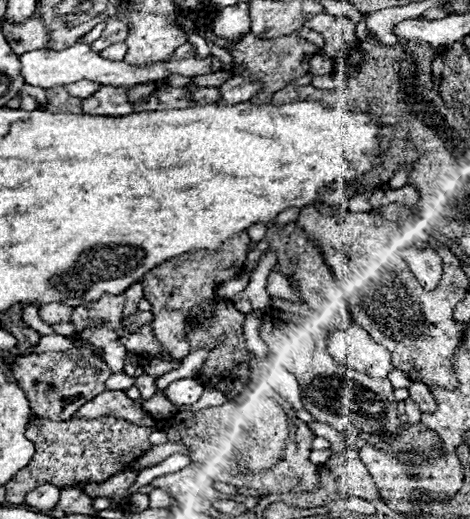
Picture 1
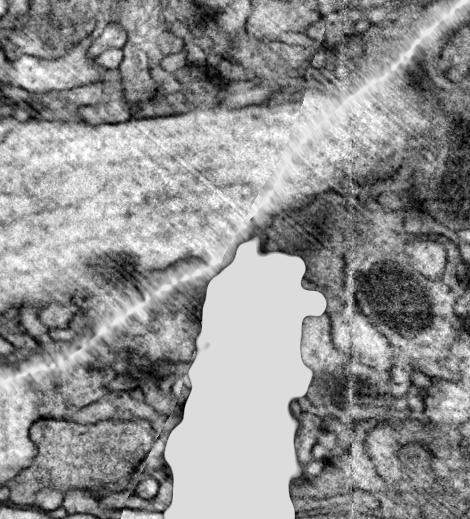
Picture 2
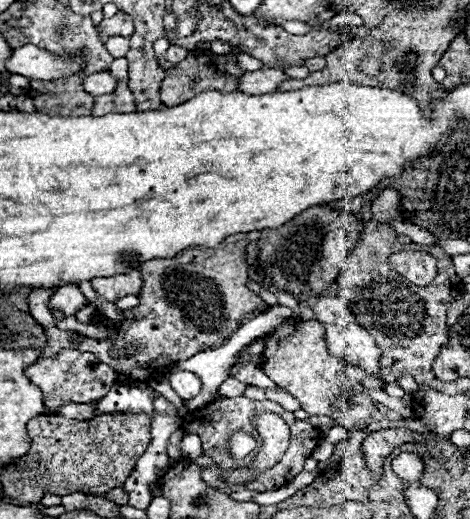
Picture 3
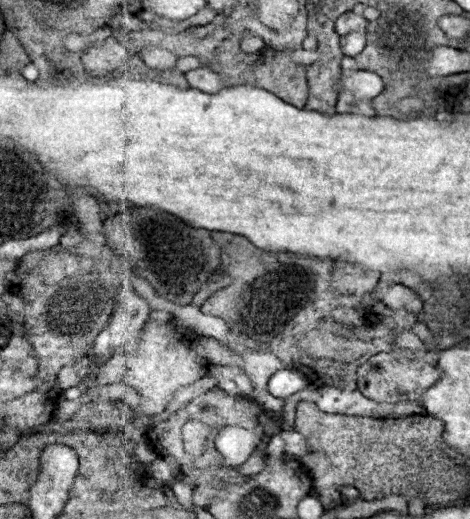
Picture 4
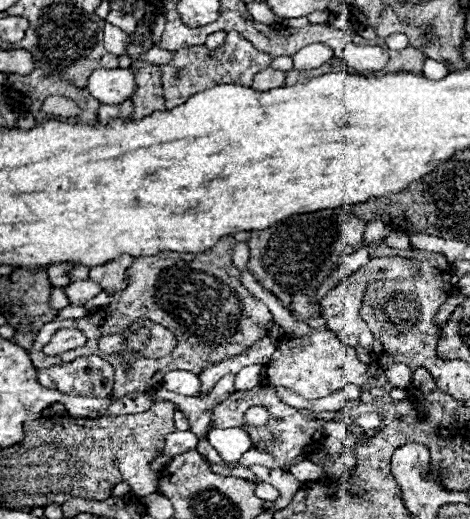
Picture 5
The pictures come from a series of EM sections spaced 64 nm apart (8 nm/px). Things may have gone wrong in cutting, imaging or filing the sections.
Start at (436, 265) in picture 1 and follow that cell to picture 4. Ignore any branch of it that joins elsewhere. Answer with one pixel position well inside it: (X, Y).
(55, 267)

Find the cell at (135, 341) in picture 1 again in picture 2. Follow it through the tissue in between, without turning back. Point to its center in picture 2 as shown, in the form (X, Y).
(115, 339)

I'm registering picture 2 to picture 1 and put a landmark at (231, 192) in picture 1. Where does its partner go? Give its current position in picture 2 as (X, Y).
(227, 199)

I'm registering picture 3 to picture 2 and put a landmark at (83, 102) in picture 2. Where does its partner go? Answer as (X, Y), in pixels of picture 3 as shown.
(90, 92)

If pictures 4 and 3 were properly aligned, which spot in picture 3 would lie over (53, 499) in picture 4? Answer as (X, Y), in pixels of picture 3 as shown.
(416, 499)

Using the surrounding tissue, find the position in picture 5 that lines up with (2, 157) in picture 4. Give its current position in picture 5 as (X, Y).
(467, 157)

